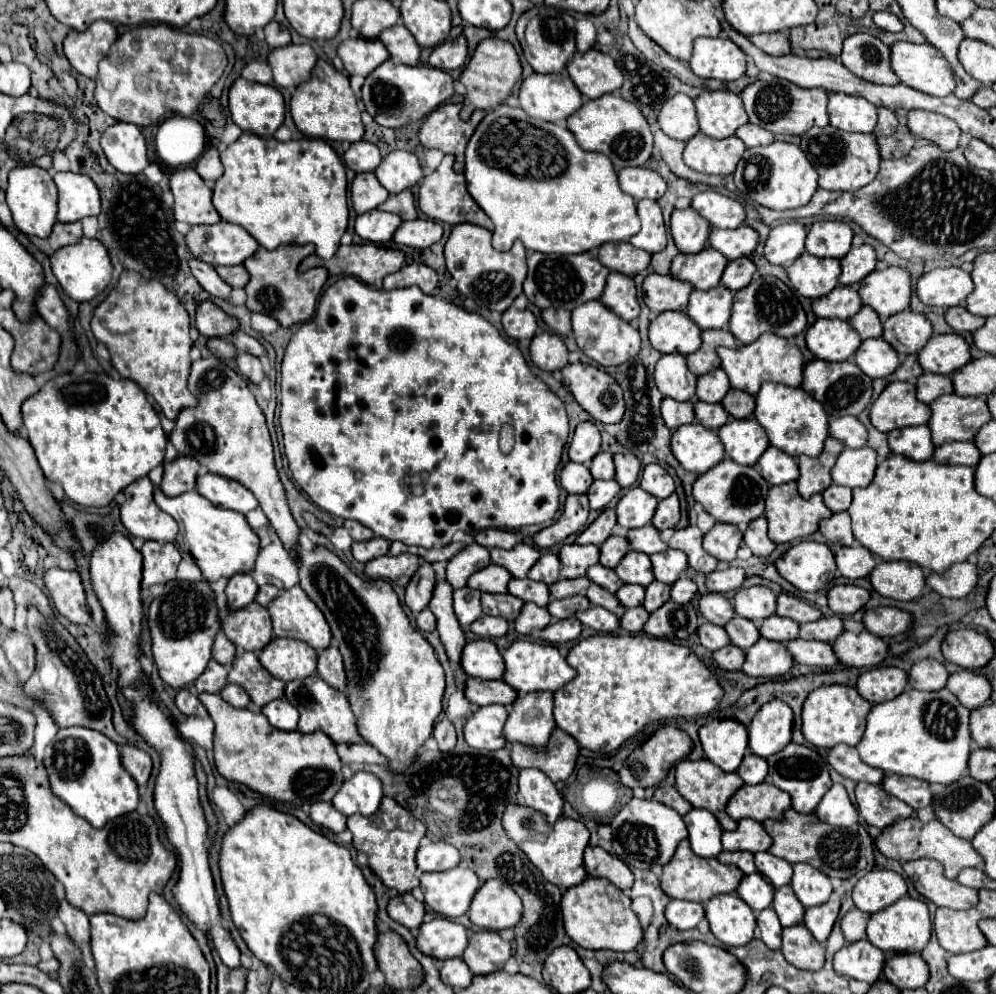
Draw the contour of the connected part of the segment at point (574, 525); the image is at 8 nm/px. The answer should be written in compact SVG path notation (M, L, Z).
M586 494L568 496L560 518L552 526L548 526L532 536L534 544L538 548L550 548L550 546L562 542L564 538L568 538L570 534L576 534L586 524L588 512L590 512L590 506L588 506Z

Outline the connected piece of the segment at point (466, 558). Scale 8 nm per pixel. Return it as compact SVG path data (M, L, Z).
M480 544L464 546L464 550L460 554L456 554L454 558L448 560L446 578L452 584L452 588L464 588L468 578L476 570L482 570L488 564L492 564L488 558L488 550L484 550Z

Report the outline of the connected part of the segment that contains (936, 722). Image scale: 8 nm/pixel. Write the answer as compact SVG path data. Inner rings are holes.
M908 688L894 700L872 706L866 732L856 750L868 766L884 772L912 776L926 782L952 784L968 766L966 762L972 746L968 716L970 710L964 708L946 688L940 692L920 692Z

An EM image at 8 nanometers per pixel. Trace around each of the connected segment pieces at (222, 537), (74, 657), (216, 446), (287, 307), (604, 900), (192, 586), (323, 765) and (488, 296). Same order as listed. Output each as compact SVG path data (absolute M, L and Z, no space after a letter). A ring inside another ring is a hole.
M156 488L154 502L178 522L180 530L176 536L176 544L180 548L184 548L188 554L192 554L192 558L200 566L202 574L210 582L216 582L222 576L230 578L236 572L254 570L254 562L256 562L256 556L260 550L260 546L258 546L260 540L258 540L256 532L248 526L244 514L214 506L212 502L202 498L196 490L170 498L170 496L162 494L160 488Z
M28 606L26 610L26 634L36 648L36 670L24 684L24 694L32 698L36 706L44 708L60 728L82 726L102 732L120 746L126 744L126 740L112 726L112 708L102 680L74 636L60 622L52 622L42 616L34 606Z
M208 356L192 362L188 390L198 398L198 406L186 408L178 414L176 426L170 434L178 454L188 454L206 466L208 472L246 486L258 498L260 508L270 520L270 526L276 530L276 536L282 540L296 564L300 528L290 514L286 492L274 466L272 440L266 428L264 412L250 392L248 382L240 378L226 362L218 360L216 356Z
M286 244L276 250L258 248L250 258L246 258L244 268L250 274L250 280L244 286L246 308L250 312L268 314L276 318L282 326L292 326L292 324L310 320L318 302L318 296L322 292L322 286L328 278L328 272L324 268L310 268L306 272L298 272L300 260L312 252L314 252L312 244L304 244L304 246Z
M588 876L582 884L568 888L562 896L562 914L566 934L582 948L608 948L616 952L626 952L634 950L644 936L640 920L630 908L630 898L616 886L612 886L612 882L602 878Z
M170 580L164 588L164 594L154 598L154 602L148 608L148 626L150 626L150 636L152 636L152 656L158 664L160 678L164 680L164 684L168 684L172 688L184 688L186 684L194 682L204 672L206 664L212 658L212 638L220 630L216 596L214 596L212 588L204 582Z
M204 692L200 694L200 700L216 724L214 764L226 780L246 784L268 798L284 800L294 806L332 800L336 790L340 790L344 782L342 762L336 752L336 744L324 732L304 734L300 730L278 730L270 726L262 710L234 708L218 694Z
M458 224L454 226L446 248L446 266L452 278L458 282L458 290L466 298L474 298L476 302L486 302L482 306L490 310L504 312L516 296L522 294L522 282L526 278L526 250L520 240L514 242L512 250L496 252L490 242L490 232L474 226L474 224Z

